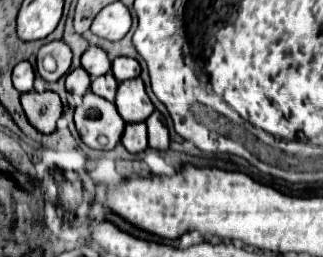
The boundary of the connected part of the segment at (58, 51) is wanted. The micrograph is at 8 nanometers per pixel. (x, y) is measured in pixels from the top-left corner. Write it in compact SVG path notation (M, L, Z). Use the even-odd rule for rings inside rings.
M59 40L59 42L49 42L49 44L43 44L43 46L41 46L41 50L39 50L39 54L37 54L37 72L41 74L43 80L47 80L47 82L57 82L63 74L67 74L69 66L71 66L71 50L69 50L69 46L67 46L65 42ZM45 54L53 54L53 58L55 58L55 62L57 62L55 72L45 72L45 70L43 70L41 60L43 60Z

